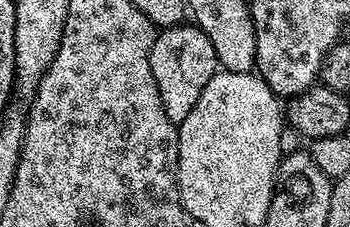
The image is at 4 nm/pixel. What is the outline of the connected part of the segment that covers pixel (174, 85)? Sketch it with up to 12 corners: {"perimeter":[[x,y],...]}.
{"perimeter":[[190,21],[155,34],[150,68],[176,125],[220,70]]}

